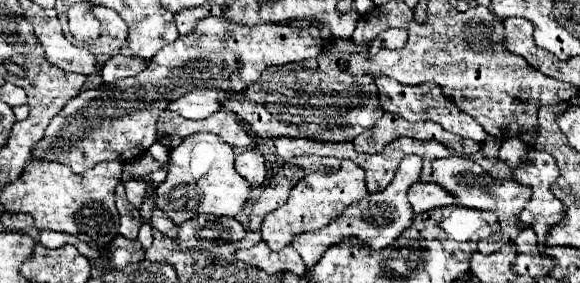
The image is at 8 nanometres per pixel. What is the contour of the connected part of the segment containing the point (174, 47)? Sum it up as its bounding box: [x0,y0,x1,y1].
[31,16,323,174]

